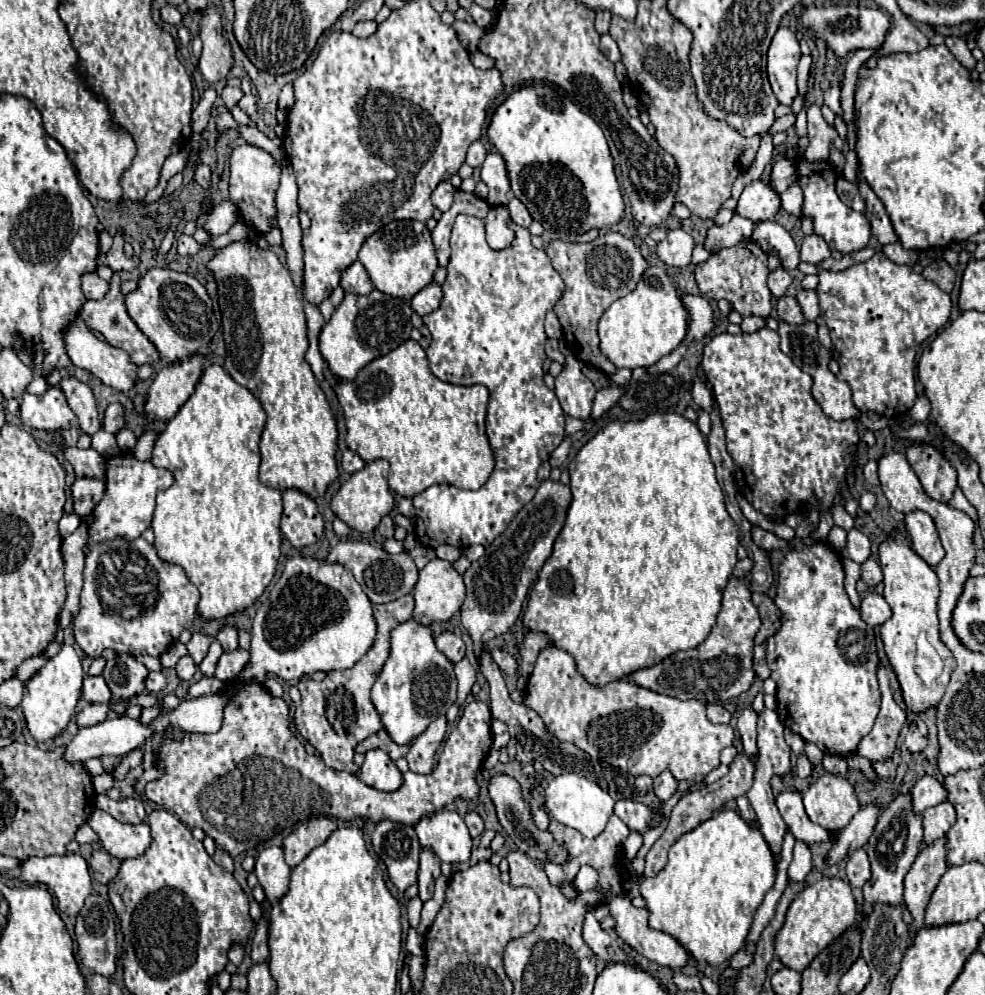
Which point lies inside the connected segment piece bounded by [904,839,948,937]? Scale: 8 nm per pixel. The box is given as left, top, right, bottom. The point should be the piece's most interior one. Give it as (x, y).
(923, 877)

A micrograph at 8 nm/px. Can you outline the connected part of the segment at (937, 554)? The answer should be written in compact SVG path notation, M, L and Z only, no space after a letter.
M910 511L904 515L906 533L912 541L912 549L930 565L936 567L944 557L944 547L940 543L934 521L924 511Z

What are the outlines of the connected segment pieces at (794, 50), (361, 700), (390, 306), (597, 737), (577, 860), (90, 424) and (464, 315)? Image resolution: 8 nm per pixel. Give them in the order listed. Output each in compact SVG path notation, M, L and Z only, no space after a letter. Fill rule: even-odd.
M780 27L768 49L768 81L776 99L792 105L796 91L796 67L800 61L800 45L788 27Z
M412 595L400 597L392 603L374 605L374 617L376 617L378 633L376 633L372 649L354 667L344 669L344 671L330 671L324 681L312 681L310 677L300 679L298 689L302 693L302 703L298 705L298 709L294 713L294 723L296 723L298 731L302 733L302 737L310 745L314 745L314 749L320 753L324 765L328 765L330 769L356 773L358 767L352 761L354 747L360 741L364 741L368 735L382 729L380 715L376 713L376 709L370 701L370 689L372 689L376 677L380 675L384 661L388 659L390 631L396 625L408 621L412 617L412 609L414 609L414 597ZM328 723L332 725L332 729L328 729Z
M376 289L368 297L346 295L342 305L334 311L332 319L320 333L320 353L328 363L328 369L342 381L354 381L364 365L390 353L400 343L410 339L412 313L414 311L408 301L394 299Z
M556 647L544 649L538 655L536 667L526 685L524 705L534 709L546 729L556 735L560 741L570 741L576 747L584 749L584 739L598 751L598 759L628 771L634 777L650 775L658 777L662 771L670 771L676 781L702 781L712 769L720 765L720 751L734 741L734 729L730 725L714 725L706 719L706 705L702 701L680 701L676 697L668 697L662 693L652 693L632 681L610 683L604 689L586 683L584 677L578 675L574 667L574 659Z
M616 815L610 817L608 825L606 825L606 831L600 833L598 837L594 837L594 839L586 839L586 837L584 837L582 833L578 833L576 829L570 829L570 827L558 823L558 821L552 821L548 830L556 837L557 841L568 845L568 852L572 856L572 859L562 866L568 883L572 884L576 873L582 865L589 864L598 871L599 883L603 889L610 890L612 893L624 892L624 878L622 877L622 869L618 867L618 859L620 859L620 855L622 855L622 853L620 853L620 843L628 837L630 829L628 829Z
M74 375L62 379L60 389L64 391L70 409L76 413L82 433L94 435L96 431L100 431L102 423L100 423L100 417L98 417L98 409L96 409L92 389L84 381L76 379Z
M472 215L456 217L450 239L452 255L446 267L448 275L442 283L442 305L434 313L424 317L424 323L432 335L432 343L426 351L432 373L444 383L480 383L488 387L490 405L486 417L486 433L496 457L496 467L490 479L478 491L432 485L414 497L416 537L424 547L432 549L436 549L438 545L452 545L462 549L476 543L488 547L498 535L504 533L512 517L516 517L516 513L534 497L538 489L538 467L550 459L550 453L564 439L564 411L556 399L556 393L544 385L542 371L542 363L546 359L544 317L562 297L564 281L552 267L546 251L536 249L530 243L528 229L516 225L514 221L508 221L508 225L512 225L514 231L512 245L508 245L508 249L494 251L486 243L484 219Z

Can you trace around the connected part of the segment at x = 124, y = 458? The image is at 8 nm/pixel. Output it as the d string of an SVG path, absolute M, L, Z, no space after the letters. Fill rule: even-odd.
M120 451L106 459L106 493L96 503L92 513L84 515L80 521L88 525L88 541L84 553L100 541L112 541L112 537L124 537L128 541L138 539L152 523L152 513L156 505L156 493L168 489L174 477L172 471L154 467L152 461L138 461L130 451Z

